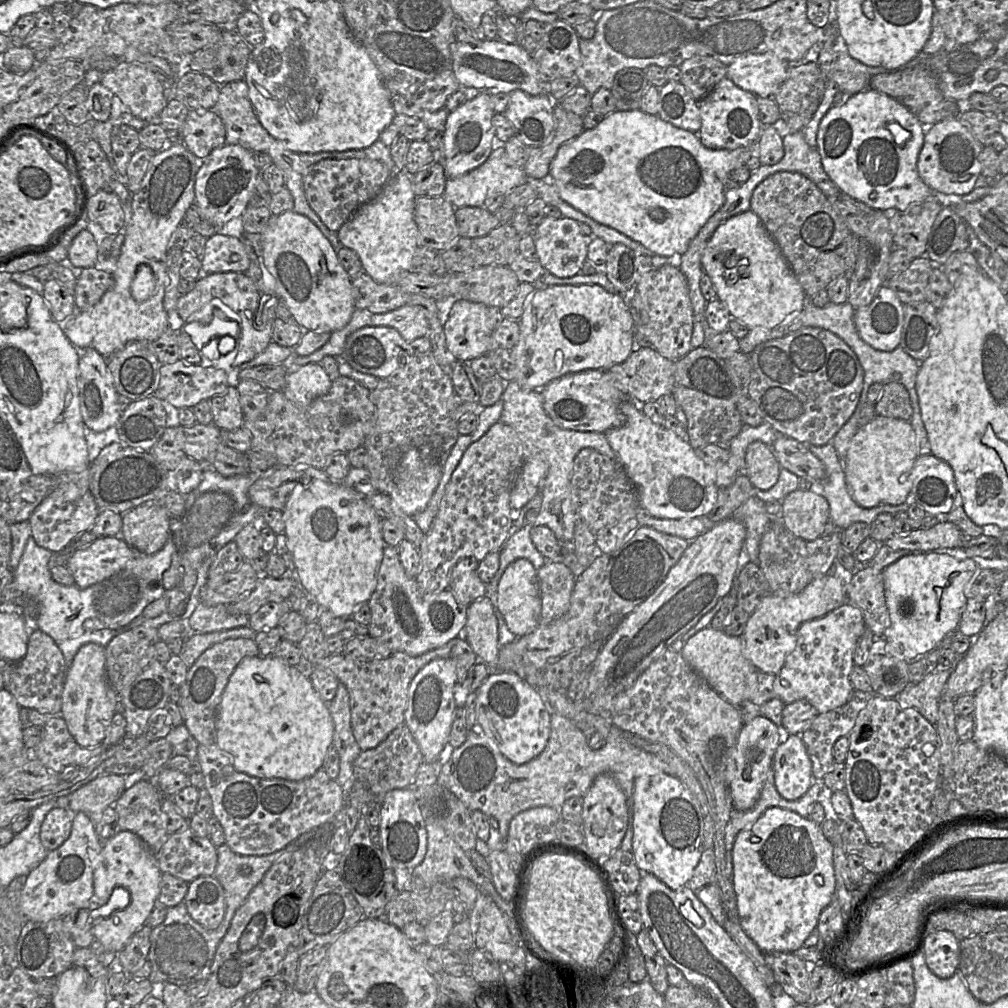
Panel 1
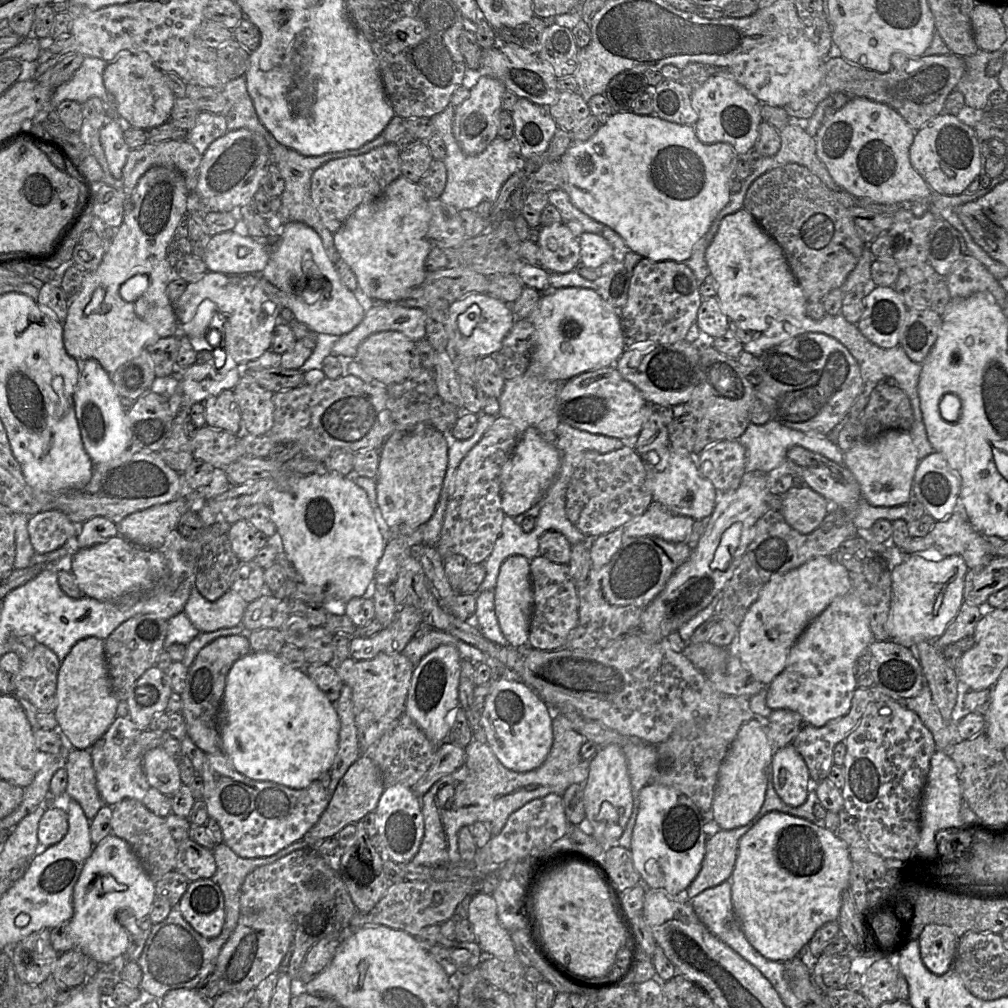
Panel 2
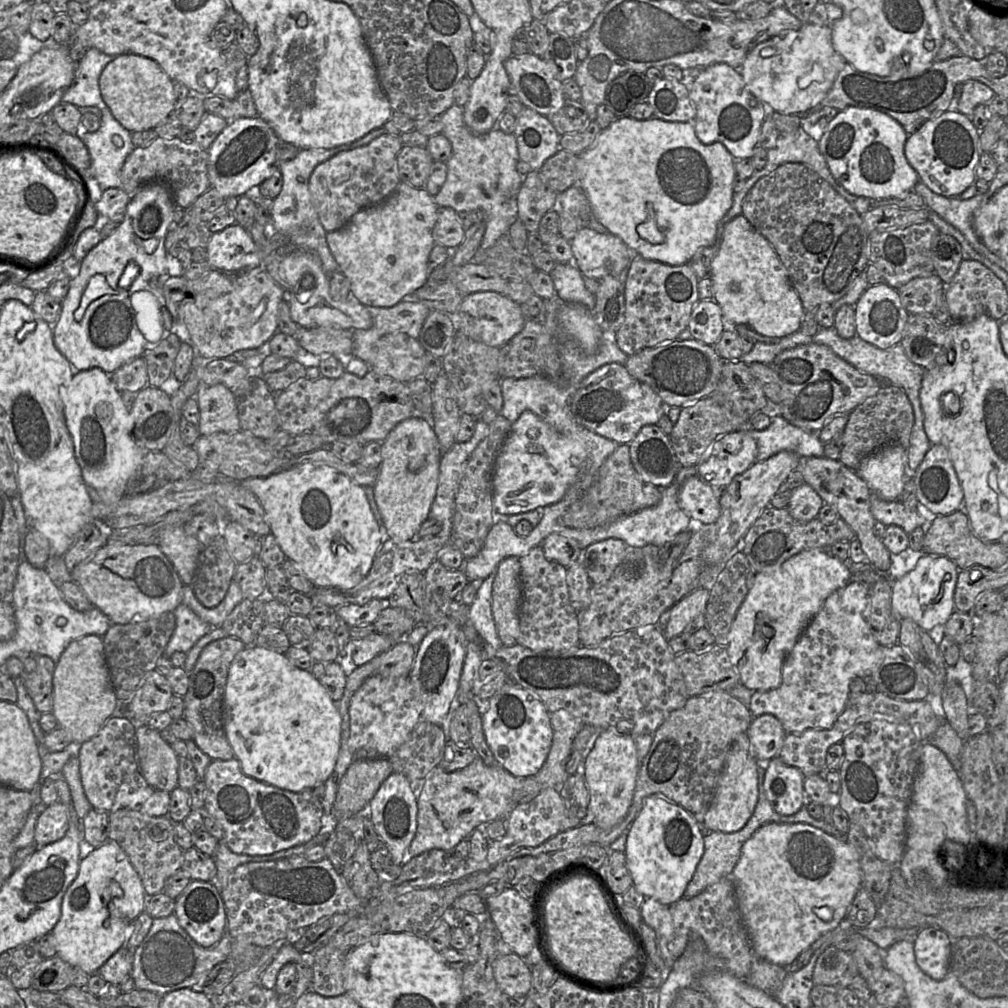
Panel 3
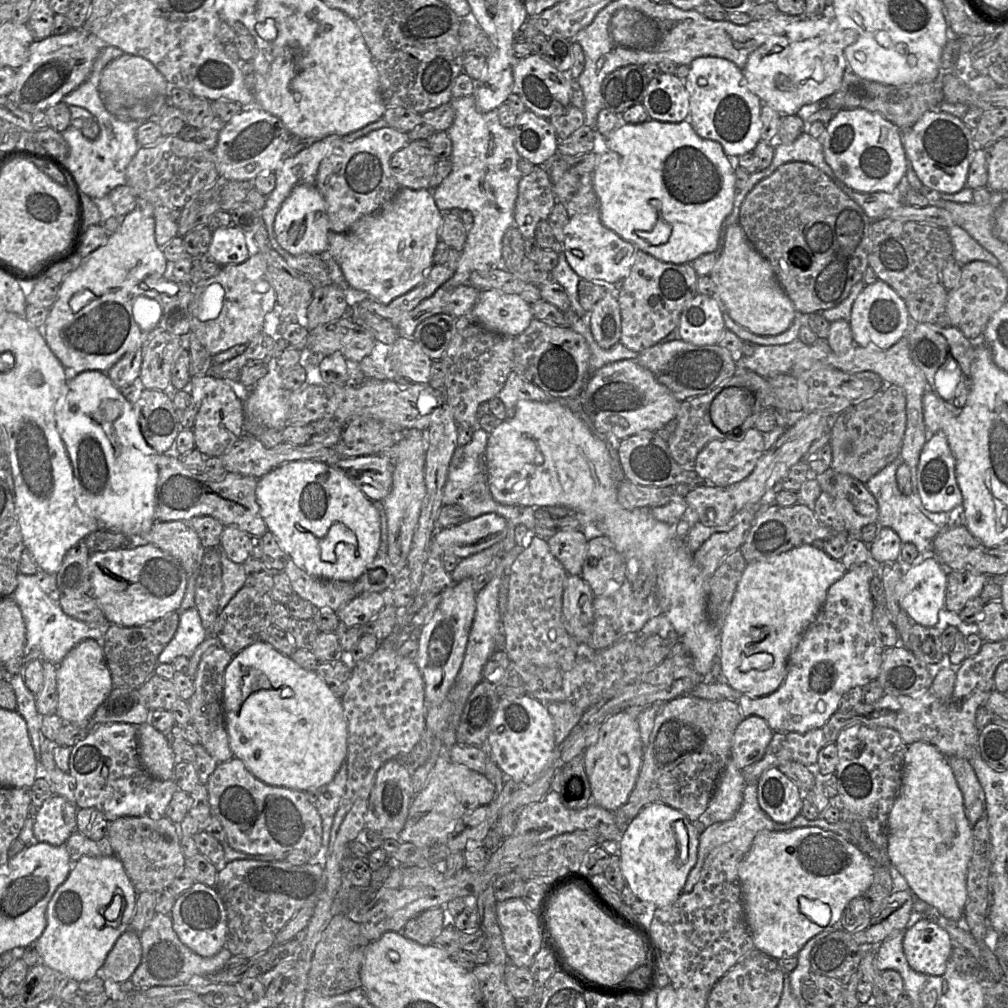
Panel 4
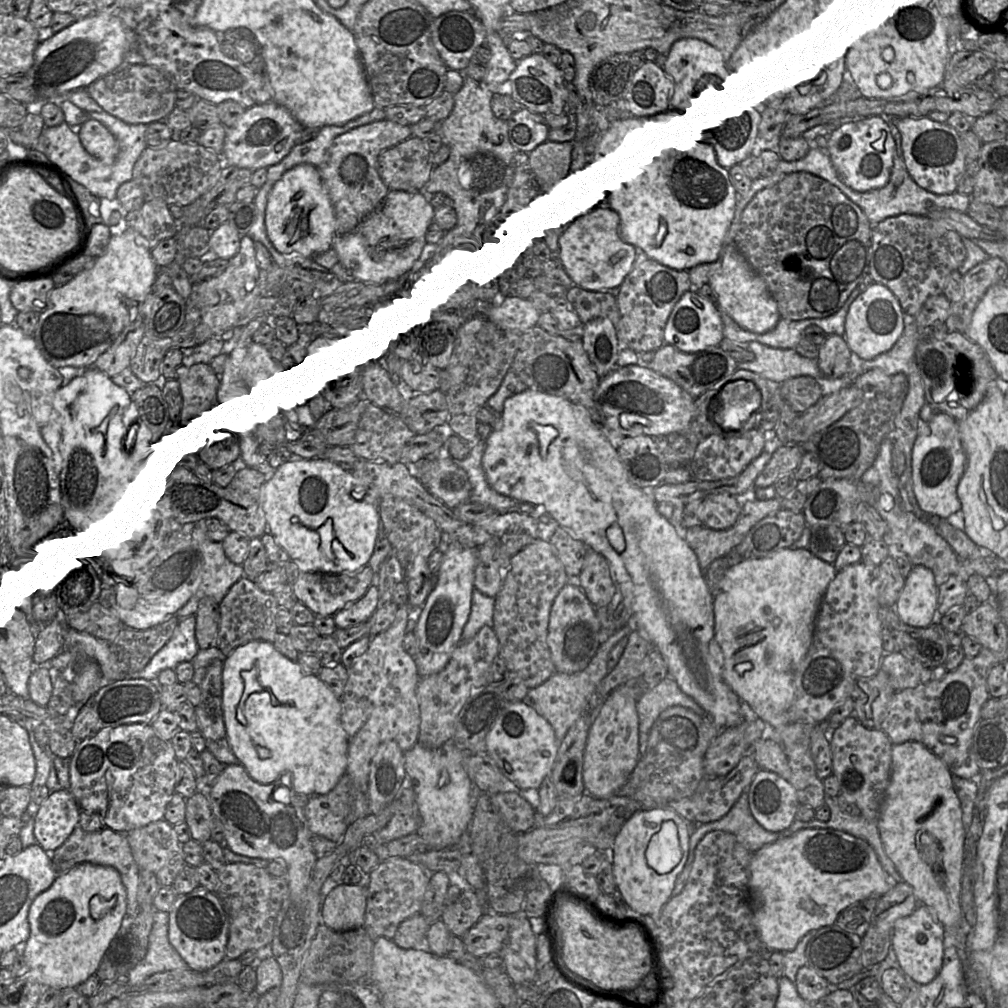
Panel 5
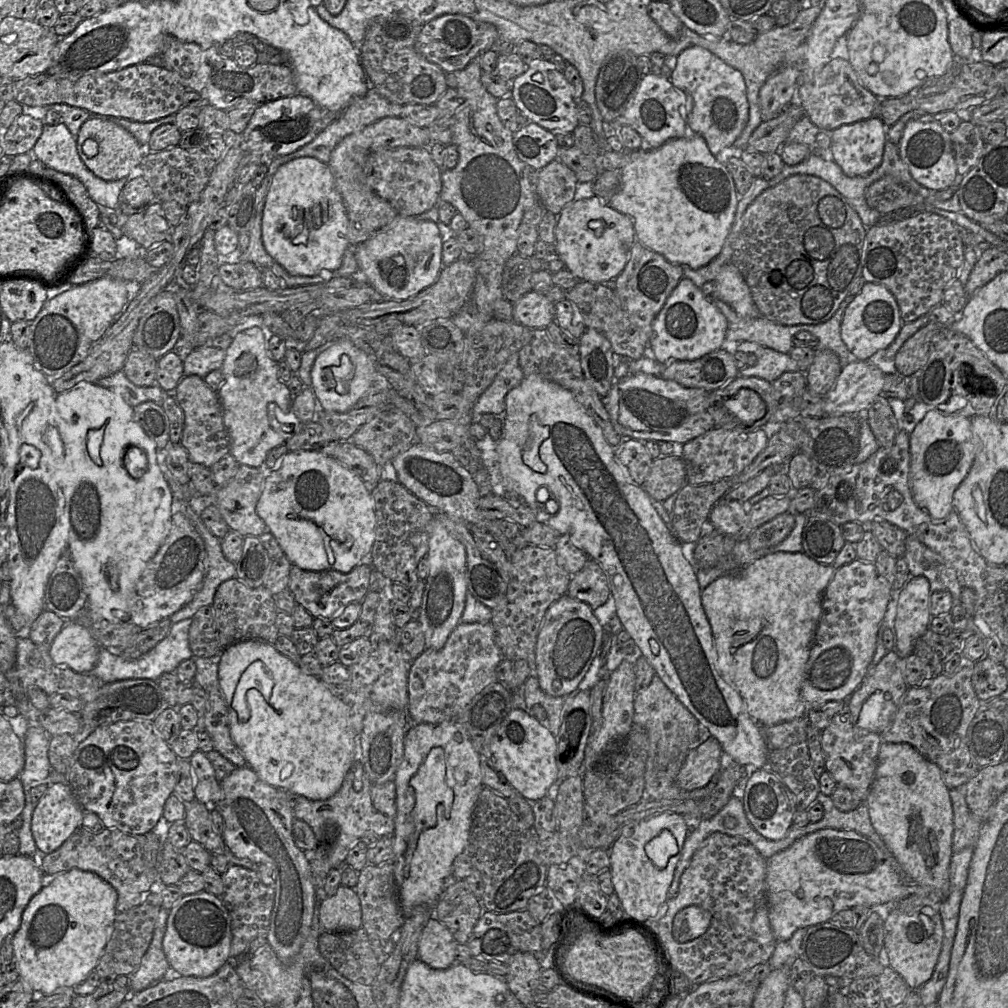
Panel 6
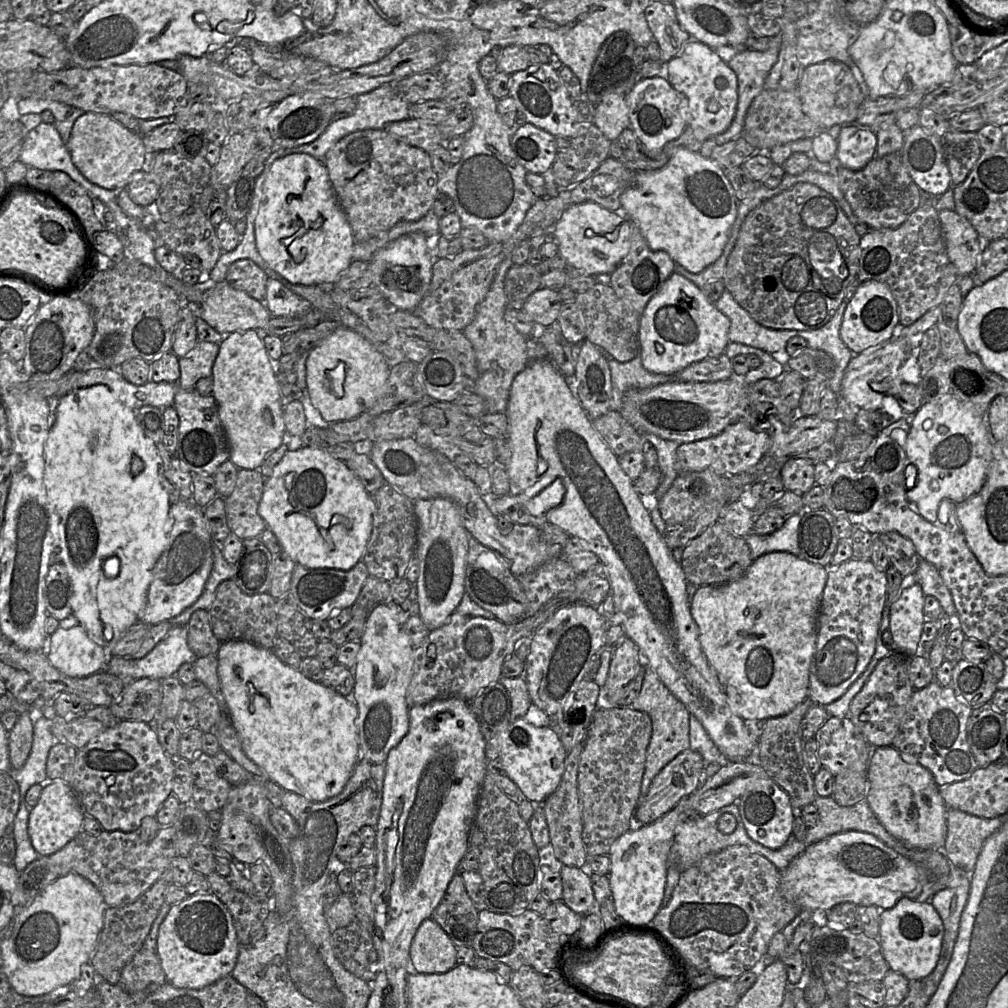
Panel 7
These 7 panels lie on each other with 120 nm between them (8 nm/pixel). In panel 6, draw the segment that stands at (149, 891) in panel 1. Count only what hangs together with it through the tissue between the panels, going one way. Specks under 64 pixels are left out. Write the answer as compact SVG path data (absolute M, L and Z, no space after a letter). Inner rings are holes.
M73 868L67 872L60 873L47 879L47 884L30 899L29 903L23 910L20 927L12 938L13 962L19 974L19 979L23 980L37 995L50 995L55 991L55 989L59 987L72 988L75 985L85 981L89 973L97 966L109 940L114 919L117 914L117 897L116 890L108 882L93 872L82 871L77 868Z

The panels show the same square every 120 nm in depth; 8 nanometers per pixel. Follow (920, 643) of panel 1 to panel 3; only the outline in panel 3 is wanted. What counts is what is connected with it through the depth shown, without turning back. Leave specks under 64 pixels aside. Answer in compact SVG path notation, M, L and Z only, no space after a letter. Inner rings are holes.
M922 554L913 570L892 583L892 611L896 618L909 618L927 632L938 625L945 625L955 611L953 596L958 573L958 567L949 558L939 554Z

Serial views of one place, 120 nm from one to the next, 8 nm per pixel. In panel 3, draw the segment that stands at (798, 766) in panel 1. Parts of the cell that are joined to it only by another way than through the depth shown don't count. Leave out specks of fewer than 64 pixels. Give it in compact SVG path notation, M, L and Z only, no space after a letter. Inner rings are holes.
M778 756L764 763L763 787L771 806L780 815L795 814L806 804L804 774L798 768L784 763Z

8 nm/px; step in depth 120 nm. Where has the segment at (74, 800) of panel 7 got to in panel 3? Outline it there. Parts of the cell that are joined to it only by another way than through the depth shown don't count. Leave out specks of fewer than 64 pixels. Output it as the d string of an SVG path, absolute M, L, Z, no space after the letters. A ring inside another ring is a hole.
M60 801L46 807L38 816L34 840L36 849L62 839L69 828L68 809Z

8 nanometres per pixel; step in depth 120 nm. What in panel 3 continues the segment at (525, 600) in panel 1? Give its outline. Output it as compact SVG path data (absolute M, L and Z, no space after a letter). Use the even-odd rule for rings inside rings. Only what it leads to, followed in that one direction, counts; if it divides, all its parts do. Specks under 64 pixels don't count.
M516 557L503 559L496 568L493 582L492 613L502 645L514 646L519 635L521 601L520 561Z

